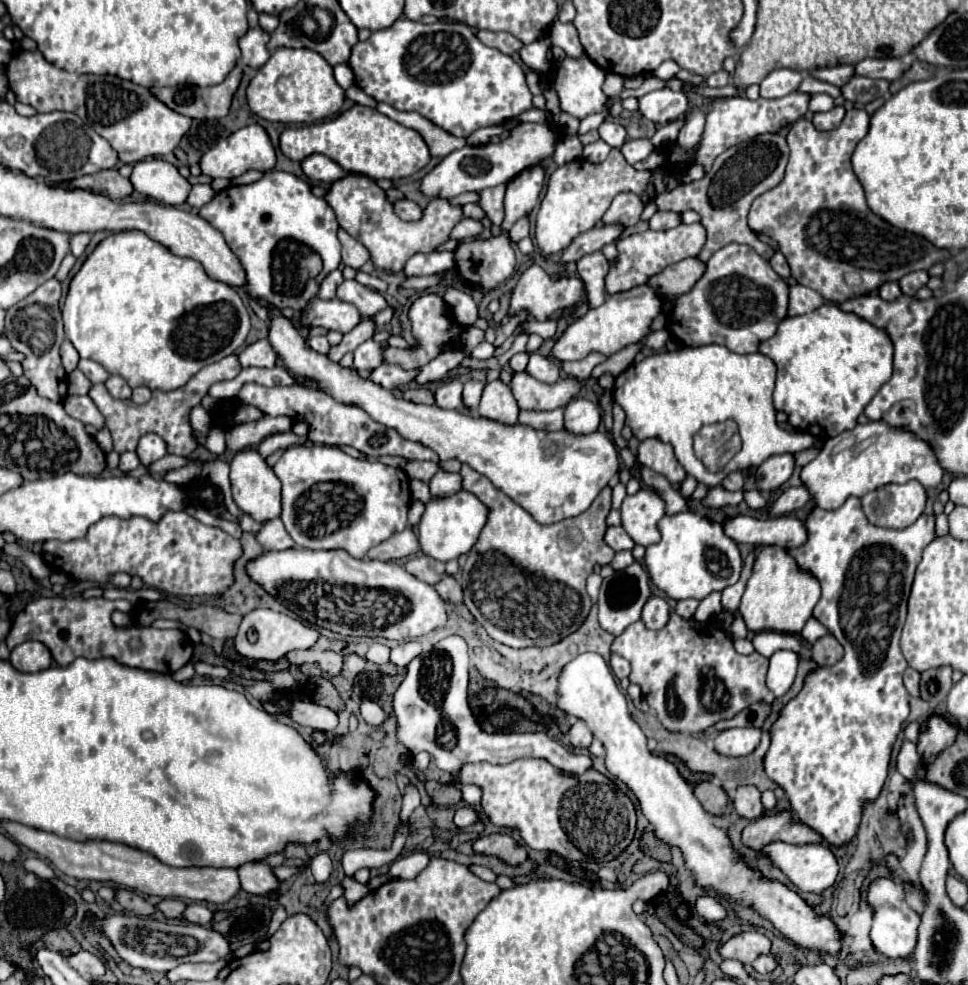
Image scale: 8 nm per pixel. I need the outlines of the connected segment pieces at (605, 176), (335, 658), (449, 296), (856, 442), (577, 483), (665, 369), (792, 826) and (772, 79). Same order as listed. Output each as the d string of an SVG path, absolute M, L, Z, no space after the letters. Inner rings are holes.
M612 149L608 159L598 165L594 165L586 159L580 159L580 161L572 161L572 163L558 167L548 179L546 195L544 195L538 215L536 215L534 233L536 233L538 247L546 255L560 253L562 249L566 249L574 237L578 237L580 233L586 233L594 225L598 225L598 221L610 207L610 201L618 193L634 193L642 199L644 205L648 205L650 197L648 197L646 189L648 189L650 177L652 177L650 171L634 169L622 157L620 149Z
M306 649L306 651L290 651L286 655L286 659L292 665L302 665L302 663L316 663L320 665L322 671L326 671L330 677L338 675L342 671L342 653L334 653L334 651L314 651L314 649Z
M448 285L446 293L444 293L444 299L452 305L454 309L454 317L460 325L472 325L478 317L478 309L476 309L476 301L472 299L470 291L466 289L458 289L454 285Z
M868 421L866 425L856 425L854 429L828 439L820 455L802 469L800 479L818 507L838 509L850 495L862 497L876 487L912 479L930 489L942 481L942 475L944 469L938 465L936 453L930 449L928 441L922 441L914 431L892 427L886 421Z
M268 307L272 311L268 341L292 375L318 381L336 401L362 407L378 423L436 451L440 461L458 459L460 463L468 463L474 471L488 477L496 489L526 509L538 523L550 525L584 513L608 485L612 475L618 473L616 445L602 429L590 435L574 435L566 429L552 433L520 423L502 425L492 419L438 409L436 405L416 405L406 399L396 399L388 389L362 379L354 369L344 369L338 363L332 363L326 355L312 351L292 321L282 317L276 307Z
M712 343L702 347L682 347L678 351L662 351L646 357L640 363L632 363L614 379L612 399L624 409L626 425L632 429L638 441L656 437L670 443L686 473L712 489L734 471L758 467L772 455L796 453L814 445L816 439L810 433L790 433L778 427L776 409L772 403L774 381L776 365L770 361L770 357L762 353L738 355L724 345ZM726 419L736 419L742 449L722 471L710 473L696 459L692 451L692 437L702 425Z
M786 811L770 813L760 819L754 819L742 831L742 841L756 851L760 851L766 843L776 841L776 839L794 843L794 845L822 841L822 837L814 829L810 829L804 823L796 823L792 819L792 813L786 813Z
M776 69L770 75L766 75L766 79L760 83L760 97L766 97L766 99L784 97L784 95L796 91L800 81L802 81L800 71Z

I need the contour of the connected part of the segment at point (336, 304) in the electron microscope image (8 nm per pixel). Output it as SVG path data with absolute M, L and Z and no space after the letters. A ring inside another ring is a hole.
M314 297L300 311L298 323L300 327L306 327L306 329L326 327L326 329L334 329L340 333L348 333L352 327L360 323L360 313L354 305L344 303L340 299L322 301Z

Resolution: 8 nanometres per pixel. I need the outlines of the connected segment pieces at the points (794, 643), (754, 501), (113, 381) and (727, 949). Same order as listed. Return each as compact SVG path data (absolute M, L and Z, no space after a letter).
M762 631L762 633L754 635L752 643L754 643L754 649L764 657L772 657L778 649L790 649L800 655L800 641L794 635Z
M744 491L744 501L748 503L748 507L750 509L754 509L754 511L760 511L760 509L766 509L766 499L760 495L760 491Z
M112 375L106 381L106 389L114 399L130 399L130 395L132 395L132 389L128 387L128 383L122 377L116 377L116 375Z
M752 931L736 933L726 943L718 945L724 959L738 959L742 963L746 963L746 953L762 953L762 949L770 949L770 939Z

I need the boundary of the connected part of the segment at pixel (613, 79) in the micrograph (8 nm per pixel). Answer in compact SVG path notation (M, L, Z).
M608 73L602 89L604 89L604 93L606 93L608 97L618 97L620 91L622 91L622 85L624 85L624 79L622 79L620 75L616 75L616 73Z

